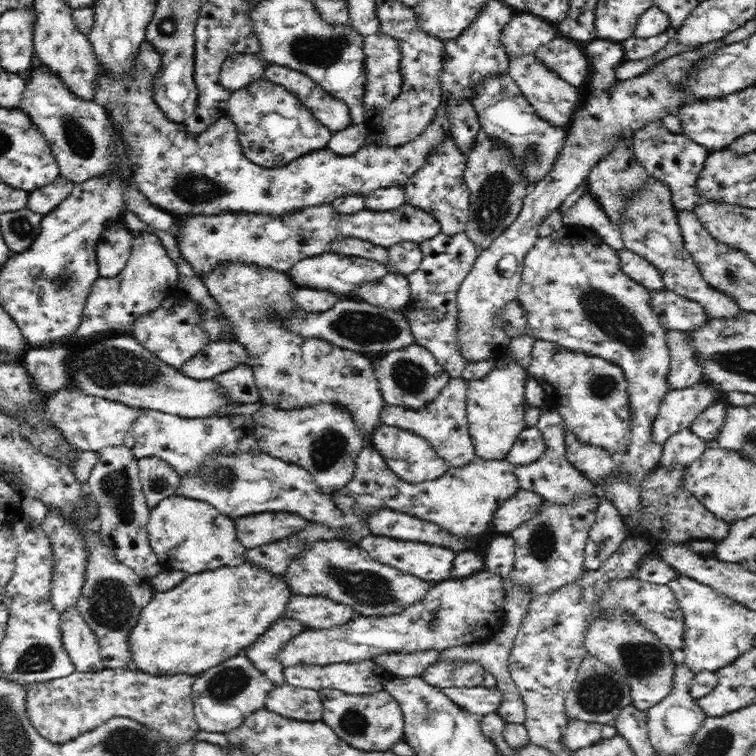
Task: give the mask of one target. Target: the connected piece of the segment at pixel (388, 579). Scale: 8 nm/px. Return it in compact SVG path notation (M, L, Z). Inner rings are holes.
M330 540L312 546L301 558L289 566L286 572L296 595L322 595L338 604L351 607L356 616L365 618L389 618L404 615L408 608L426 598L436 582L422 580L418 576L382 564L372 559L358 544L345 540Z

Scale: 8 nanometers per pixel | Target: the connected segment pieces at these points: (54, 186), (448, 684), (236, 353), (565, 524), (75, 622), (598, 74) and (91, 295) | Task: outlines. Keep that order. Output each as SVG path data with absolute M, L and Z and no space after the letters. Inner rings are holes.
M58 176L54 182L29 191L25 208L40 215L48 215L71 193L73 183Z
M468 657L458 660L440 658L423 670L422 677L429 684L442 689L472 687L483 684L485 671L480 661Z
M211 340L201 352L185 360L179 369L195 379L214 379L219 372L236 363L247 362L245 354L244 347L236 340Z
M584 491L567 503L544 501L534 515L505 535L514 540L515 570L513 578L533 590L532 596L552 592L570 584L584 572L583 555L587 534L597 518L602 494Z
M77 603L61 612L60 628L64 648L78 672L98 672L105 668L99 653L99 640L80 613Z
M592 39L586 50L593 73L590 89L608 88L616 82L616 67L625 63L624 45L610 39Z
M147 229L134 233L131 253L124 268L110 277L98 276L91 284L74 338L88 340L102 330L132 330L142 316L152 314L176 292L178 277L176 264L168 257L156 231Z

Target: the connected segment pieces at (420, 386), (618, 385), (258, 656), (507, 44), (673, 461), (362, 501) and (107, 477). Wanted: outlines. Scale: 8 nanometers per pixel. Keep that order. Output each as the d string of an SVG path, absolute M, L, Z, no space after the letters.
M418 343L398 351L388 351L374 364L385 403L419 407L431 401L450 382L451 376L424 346Z
M535 339L532 364L528 371L535 380L547 382L558 398L556 408L564 424L580 440L609 449L623 448L624 435L631 421L627 380L622 367L601 356L576 352L551 340Z
M288 618L280 620L264 636L260 636L260 640L256 640L256 644L252 644L252 648L246 650L248 660L252 661L256 670L259 670L264 679L270 681L272 685L287 684L284 674L285 666L280 661L279 651L303 630L304 628L295 621L288 620Z
M517 13L512 20L504 28L502 36L502 44L508 55L516 55L517 53L536 53L537 50L548 44L551 40L561 36L556 24L536 16L532 13Z
M691 426L680 428L664 441L660 463L688 467L694 459L699 459L705 453L707 444Z
M368 443L355 458L355 469L348 484L335 490L326 499L333 503L342 516L363 519L378 511L398 510L438 522L440 526L460 536L472 534L476 538L478 534L492 529L491 520L496 507L518 490L516 477L512 474L513 465L505 458L475 455L472 460L460 466L449 465L446 472L435 479L407 481L388 467L384 455L374 444Z
M108 445L97 450L97 461L86 484L100 503L98 535L100 543L118 560L130 567L139 578L154 579L165 567L161 566L147 535L151 510L145 503L138 474L138 459L124 445Z

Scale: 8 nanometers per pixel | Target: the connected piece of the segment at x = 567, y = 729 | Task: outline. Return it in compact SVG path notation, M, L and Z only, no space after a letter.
M569 717L566 724L561 728L557 742L563 748L576 752L580 748L592 745L597 741L613 737L616 733L617 728L614 724L586 722Z

